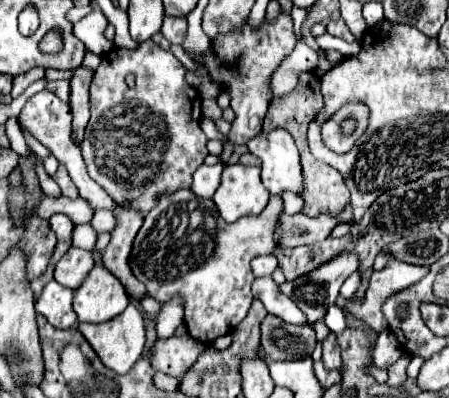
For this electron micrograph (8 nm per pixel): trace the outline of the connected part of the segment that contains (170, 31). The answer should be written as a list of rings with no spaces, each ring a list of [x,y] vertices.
[[[165,16],[161,34],[163,34],[171,44],[183,44],[183,40],[185,40],[185,30],[187,30],[187,20],[185,20],[185,18],[169,18],[169,16]]]

